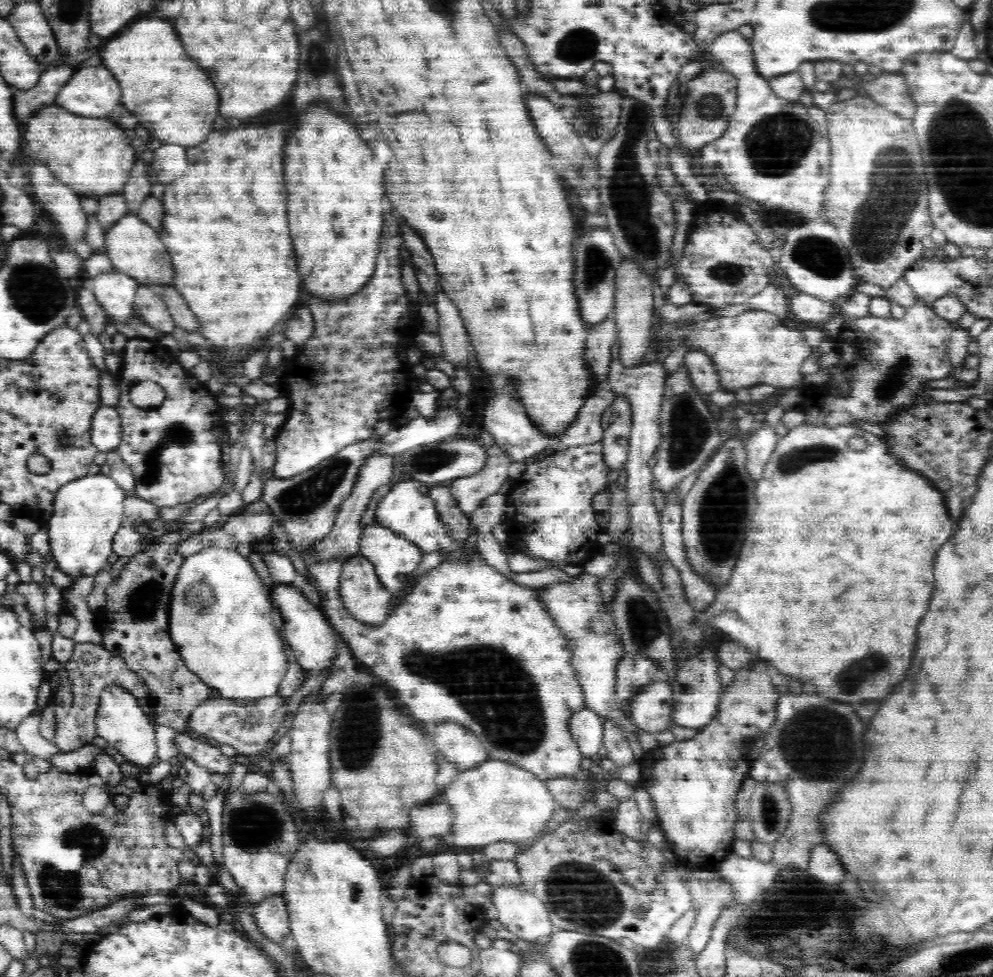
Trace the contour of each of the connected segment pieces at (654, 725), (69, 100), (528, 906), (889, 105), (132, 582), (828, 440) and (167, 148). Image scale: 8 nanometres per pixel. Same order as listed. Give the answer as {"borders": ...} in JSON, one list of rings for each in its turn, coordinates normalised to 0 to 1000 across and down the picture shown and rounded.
{"borders":[[[[671,697],[653,699],[634,716],[633,734],[649,749],[663,750],[673,747],[679,739],[677,703]]],[[[89,68],[64,86],[56,106],[73,117],[105,121],[121,106],[121,88],[105,68]]],[[[496,908],[496,914],[491,921],[494,922],[497,927],[499,927],[499,931],[502,931],[499,942],[503,942],[510,952],[514,952],[516,956],[520,956],[526,964],[551,960],[559,952],[550,926],[539,915],[530,912],[528,908]]],[[[907,74],[888,76],[878,84],[870,84],[868,92],[874,94],[875,100],[882,102],[886,108],[890,108],[890,112],[918,124],[923,110],[912,90],[912,82],[913,80]]],[[[168,539],[154,558],[135,567],[119,593],[107,603],[108,618],[95,632],[97,643],[103,648],[102,661],[125,675],[126,682],[148,701],[156,726],[155,741],[170,743],[179,750],[185,749],[201,721],[222,713],[217,704],[205,700],[188,683],[173,657],[170,632],[173,601],[186,573],[177,563],[181,554],[182,548]]],[[[810,433],[804,438],[796,439],[791,446],[782,450],[777,467],[769,477],[768,487],[762,493],[761,524],[753,549],[749,553],[749,561],[745,562],[744,573],[741,575],[741,583],[737,585],[736,596],[722,606],[721,613],[713,622],[701,626],[701,640],[728,646],[737,656],[746,657],[765,676],[773,679],[778,688],[800,692],[814,705],[822,706],[828,712],[834,712],[834,715],[860,721],[862,716],[882,716],[894,712],[894,708],[898,708],[898,700],[910,696],[916,684],[916,676],[922,667],[922,643],[931,633],[931,626],[935,626],[935,614],[941,602],[939,579],[941,579],[943,565],[965,542],[965,536],[957,532],[955,522],[951,520],[951,510],[935,493],[936,491],[931,491],[931,487],[910,479],[902,468],[894,463],[894,459],[890,459],[889,450],[866,438],[856,438],[856,436],[834,438],[830,435],[816,436]]],[[[164,146],[153,154],[155,164],[153,174],[159,186],[173,186],[177,180],[183,180],[189,171],[189,155],[187,150],[174,146]]]]}

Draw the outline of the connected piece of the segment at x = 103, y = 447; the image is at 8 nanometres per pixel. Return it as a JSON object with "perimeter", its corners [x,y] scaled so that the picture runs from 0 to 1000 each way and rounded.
{"perimeter":[[[103,416],[92,430],[93,454],[103,463],[118,461],[123,450],[123,435],[115,417]]]}

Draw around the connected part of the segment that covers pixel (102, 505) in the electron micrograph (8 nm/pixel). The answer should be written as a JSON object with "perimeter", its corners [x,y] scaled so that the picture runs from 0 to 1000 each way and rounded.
{"perimeter":[[[104,484],[84,487],[66,494],[58,502],[53,526],[46,537],[48,561],[58,582],[74,592],[101,585],[114,565],[114,551],[125,530],[126,502],[111,486]]]}

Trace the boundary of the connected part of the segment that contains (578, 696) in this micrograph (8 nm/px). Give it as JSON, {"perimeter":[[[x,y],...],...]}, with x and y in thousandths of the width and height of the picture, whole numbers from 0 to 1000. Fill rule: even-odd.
{"perimeter":[[[475,564],[475,569],[469,570],[467,576],[446,574],[439,582],[429,586],[427,592],[422,592],[421,598],[417,602],[411,603],[413,608],[408,608],[409,612],[404,612],[405,618],[397,626],[393,626],[385,640],[371,641],[366,636],[352,631],[349,627],[350,624],[346,621],[346,617],[344,617],[344,613],[342,613],[343,585],[346,582],[347,575],[348,573],[330,573],[330,575],[322,575],[322,577],[309,577],[309,582],[318,594],[320,607],[322,607],[322,622],[328,631],[332,631],[332,639],[336,639],[336,646],[342,652],[342,655],[352,659],[353,669],[356,669],[354,675],[361,680],[371,682],[377,688],[376,694],[383,694],[387,698],[387,702],[397,710],[397,714],[403,721],[407,721],[419,737],[425,737],[429,741],[459,740],[463,743],[469,743],[471,747],[475,747],[484,756],[491,777],[514,779],[547,798],[566,796],[566,794],[580,794],[580,797],[582,797],[585,791],[584,778],[586,774],[573,748],[573,735],[576,735],[579,729],[588,725],[591,716],[586,699],[582,698],[584,693],[582,693],[578,679],[576,679],[578,676],[572,667],[572,663],[576,663],[576,658],[570,652],[571,649],[560,642],[558,632],[552,625],[549,610],[546,610],[546,604],[528,601],[526,598],[514,595],[510,590],[502,586],[495,579],[487,575],[481,564]]]}

